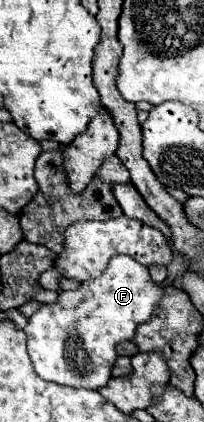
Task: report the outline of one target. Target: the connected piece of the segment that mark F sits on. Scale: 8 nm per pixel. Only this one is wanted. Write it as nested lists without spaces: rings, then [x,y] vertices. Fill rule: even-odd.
[[[113,256],[99,278],[83,282],[77,290],[59,292],[53,304],[41,304],[41,308],[31,318],[27,318],[27,326],[23,328],[23,332],[27,336],[27,352],[35,372],[43,380],[57,382],[61,386],[89,390],[105,386],[111,378],[111,368],[117,360],[115,346],[119,342],[135,338],[137,326],[151,320],[155,308],[161,306],[161,298],[165,294],[165,286],[157,284],[151,278],[147,266],[135,262],[131,256]]]

